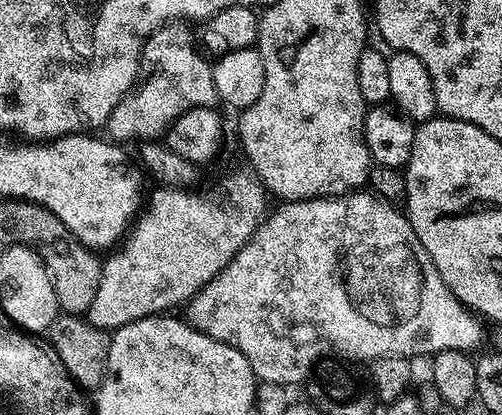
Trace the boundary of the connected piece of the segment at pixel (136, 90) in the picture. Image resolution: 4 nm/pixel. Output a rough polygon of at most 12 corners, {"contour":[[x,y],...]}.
{"contour":[[187,23],[153,32],[110,114],[113,141],[156,138],[217,103]]}

